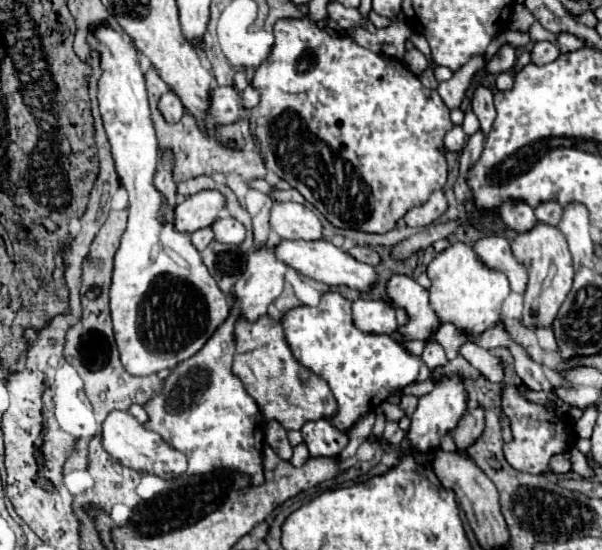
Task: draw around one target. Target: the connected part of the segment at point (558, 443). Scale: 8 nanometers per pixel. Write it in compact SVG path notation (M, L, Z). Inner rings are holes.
M521 385L501 387L501 409L511 419L513 429L513 441L503 445L503 455L507 463L521 473L533 473L533 475L549 473L551 457L565 453L575 443L573 419L567 413L557 413L553 409L527 401L521 395Z

